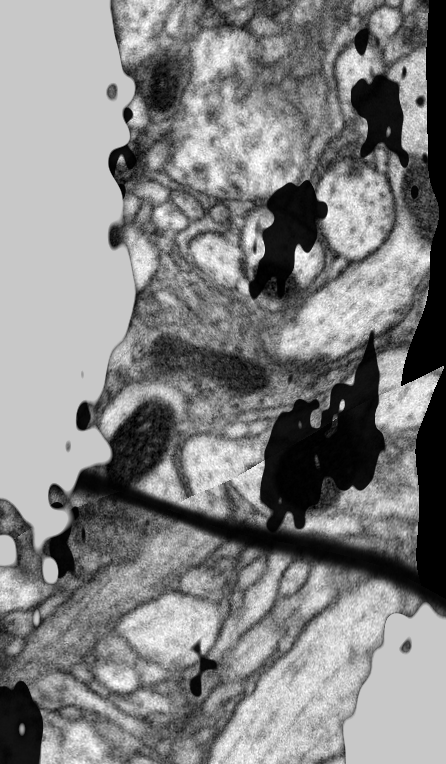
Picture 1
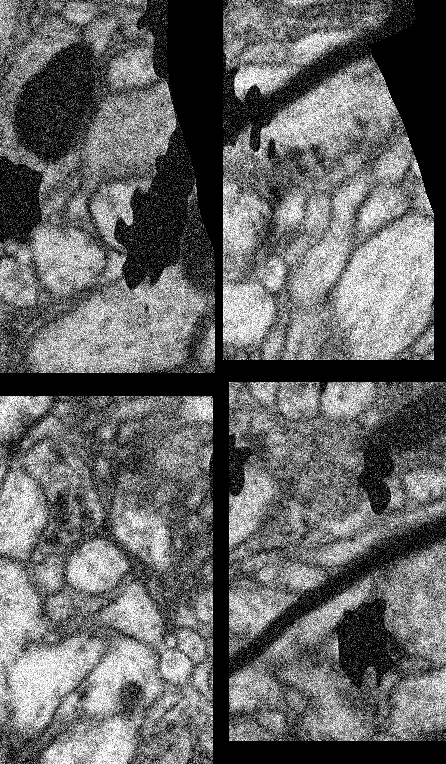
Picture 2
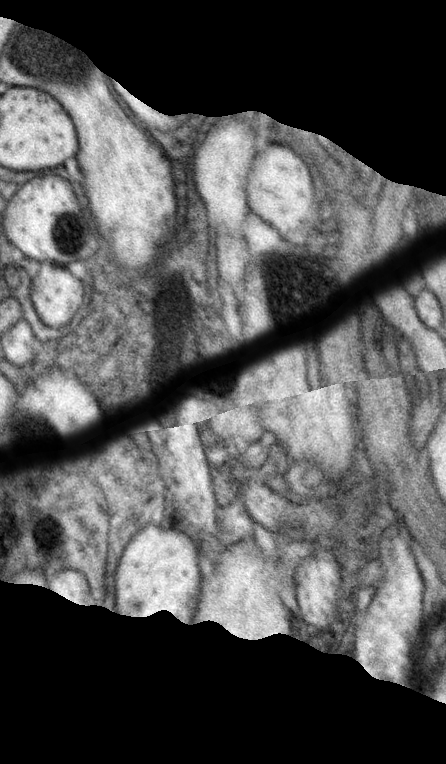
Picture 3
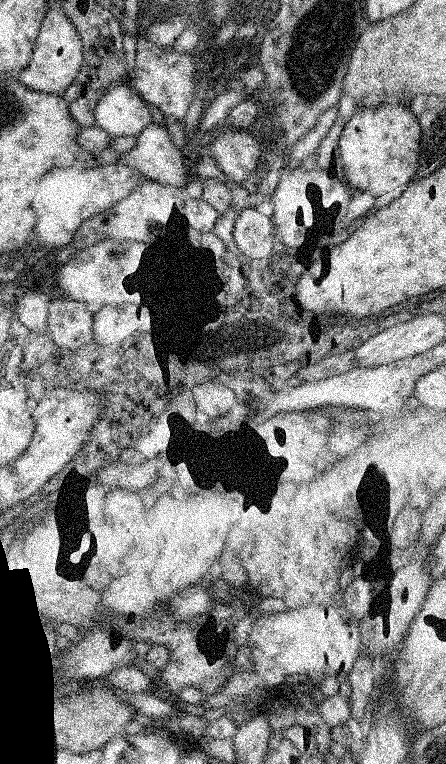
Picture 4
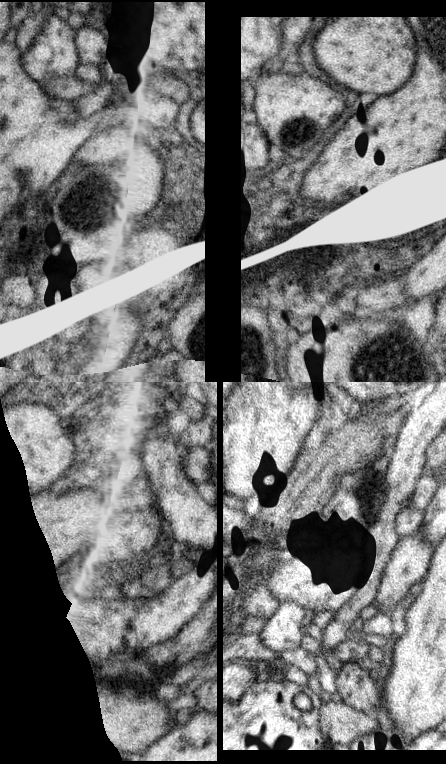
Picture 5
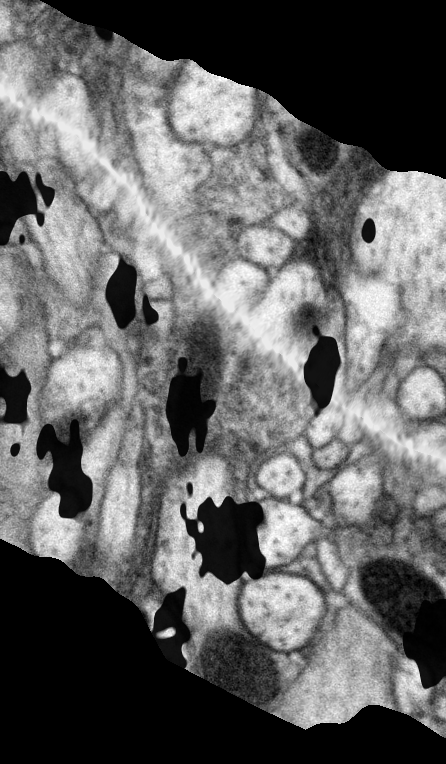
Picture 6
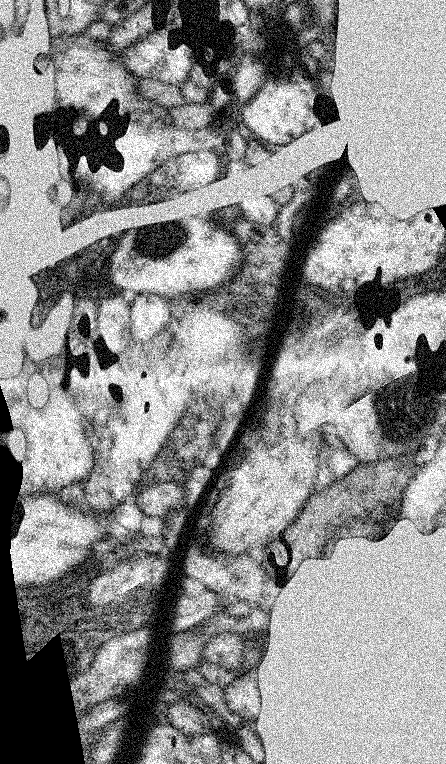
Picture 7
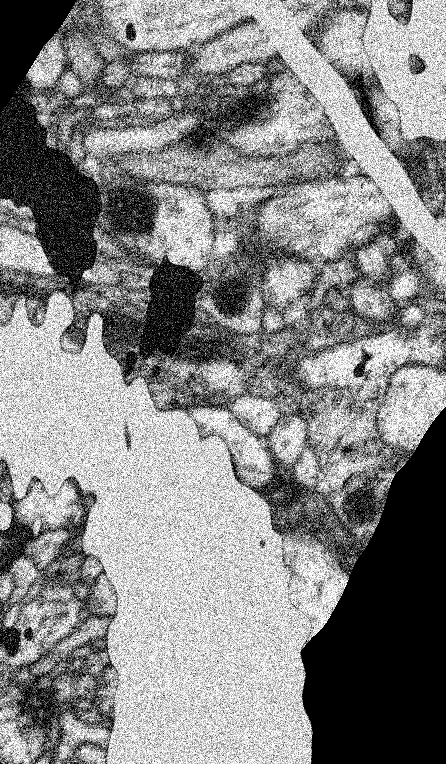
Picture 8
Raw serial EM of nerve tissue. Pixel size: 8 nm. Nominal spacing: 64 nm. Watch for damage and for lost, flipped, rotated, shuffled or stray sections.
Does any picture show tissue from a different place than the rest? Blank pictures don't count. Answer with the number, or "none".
none

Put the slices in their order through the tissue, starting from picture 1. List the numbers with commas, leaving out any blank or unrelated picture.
1, 3, 5, 7, 8, 6, 4, 2

